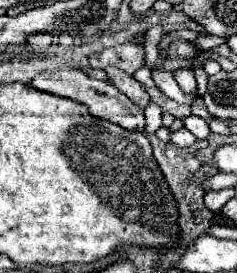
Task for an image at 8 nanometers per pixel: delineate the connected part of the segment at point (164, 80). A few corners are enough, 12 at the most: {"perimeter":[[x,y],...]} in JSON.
{"perimeter":[[153,70],[157,88],[177,104],[193,106],[197,94],[179,88],[171,72]]}

